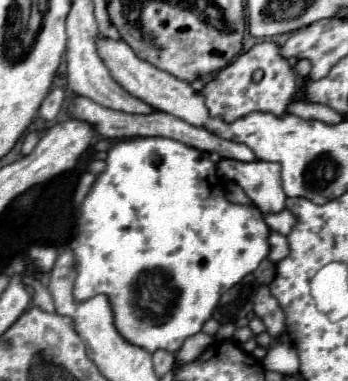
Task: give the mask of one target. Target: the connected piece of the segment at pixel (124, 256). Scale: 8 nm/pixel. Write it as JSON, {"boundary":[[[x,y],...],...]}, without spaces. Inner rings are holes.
{"boundary":[[[148,137],[148,139],[130,139],[126,143],[116,143],[106,157],[106,171],[102,171],[96,181],[94,187],[90,189],[90,193],[86,195],[82,207],[80,207],[80,215],[78,215],[78,235],[76,239],[70,243],[76,261],[78,261],[78,275],[74,281],[74,299],[76,301],[86,301],[98,293],[106,293],[106,297],[112,303],[114,309],[114,319],[116,319],[116,327],[120,331],[120,335],[138,345],[144,347],[146,351],[156,351],[156,349],[166,349],[170,353],[178,351],[180,345],[184,343],[186,337],[198,333],[204,325],[206,319],[210,319],[214,307],[218,305],[218,299],[222,297],[224,291],[228,291],[230,287],[234,287],[244,275],[252,273],[260,261],[268,255],[270,247],[268,247],[268,235],[270,229],[266,227],[262,213],[258,211],[258,207],[254,205],[232,205],[224,199],[224,189],[220,187],[222,181],[216,175],[216,167],[214,163],[208,159],[206,153],[192,149],[184,143],[178,143],[174,139],[164,139],[164,137]]]}

